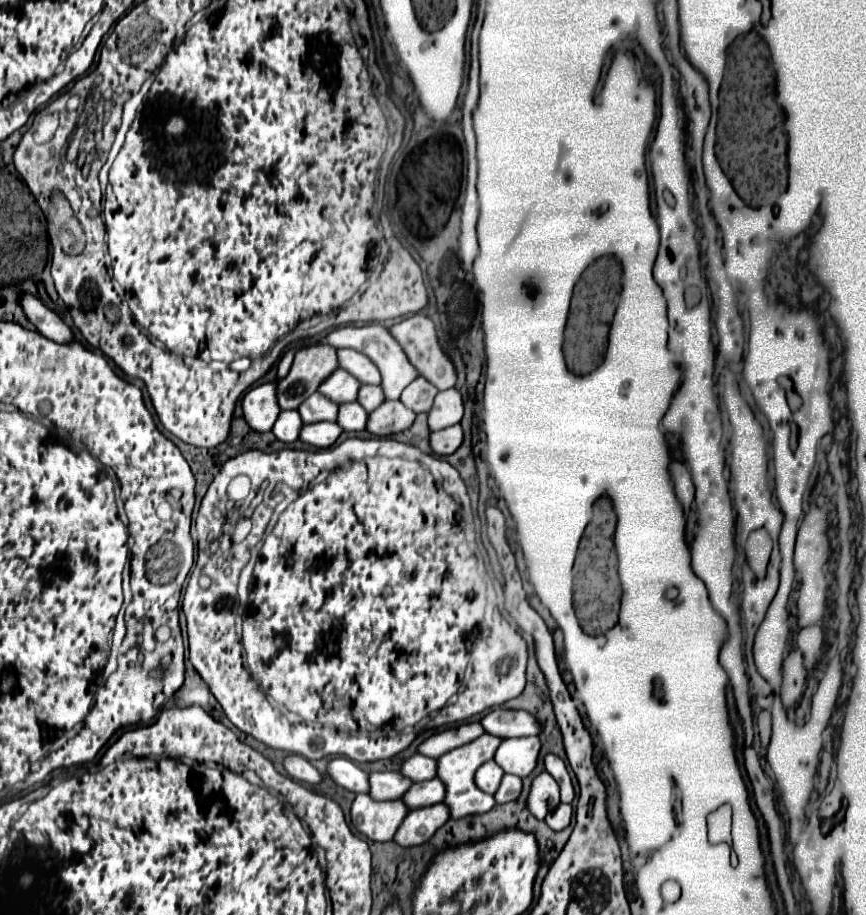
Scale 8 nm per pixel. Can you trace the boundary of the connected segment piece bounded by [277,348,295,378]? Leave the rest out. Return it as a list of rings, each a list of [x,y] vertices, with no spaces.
[[[295,348],[281,356],[281,360],[279,360],[279,364],[277,364],[277,376],[281,376],[281,378],[287,376],[289,368],[291,368],[291,362],[293,362],[293,354],[295,354]]]

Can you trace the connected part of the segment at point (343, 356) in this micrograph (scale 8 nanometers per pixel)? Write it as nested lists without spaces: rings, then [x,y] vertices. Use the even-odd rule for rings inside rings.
[[[339,350],[339,360],[341,360],[341,368],[345,368],[347,372],[351,372],[353,376],[357,376],[363,384],[381,384],[381,374],[379,368],[361,352],[355,350]]]

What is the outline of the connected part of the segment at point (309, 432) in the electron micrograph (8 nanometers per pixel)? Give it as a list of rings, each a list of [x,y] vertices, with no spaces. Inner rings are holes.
[[[321,422],[321,424],[305,424],[299,440],[313,448],[329,448],[341,436],[343,428],[337,422]]]

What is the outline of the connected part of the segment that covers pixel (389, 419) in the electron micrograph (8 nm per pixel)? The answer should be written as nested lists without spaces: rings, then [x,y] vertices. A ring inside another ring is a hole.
[[[391,400],[371,412],[367,430],[375,436],[391,436],[411,428],[411,424],[415,422],[415,416],[417,414],[409,410],[405,404],[401,404],[401,400]]]

